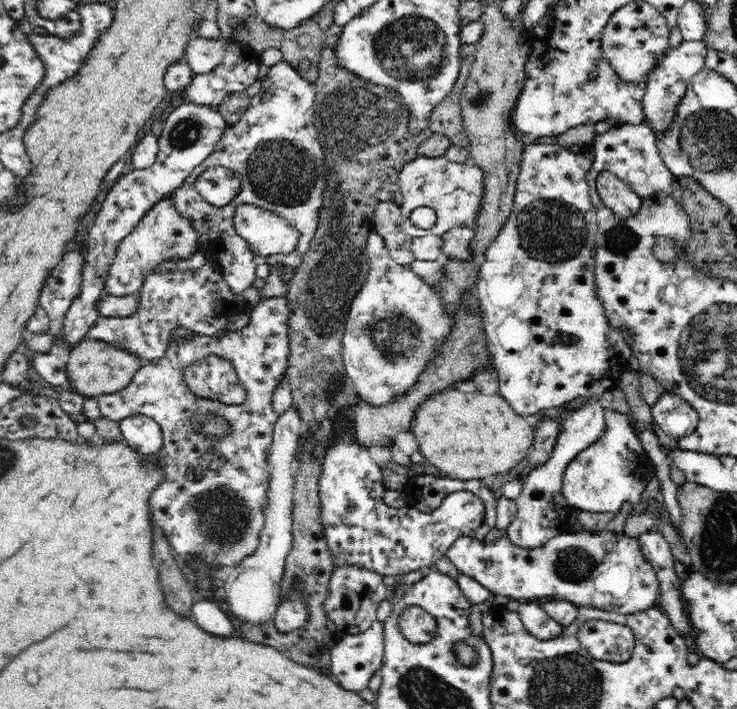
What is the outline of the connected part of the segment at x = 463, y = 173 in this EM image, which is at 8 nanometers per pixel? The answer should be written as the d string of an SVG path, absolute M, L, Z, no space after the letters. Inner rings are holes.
M417 155L410 162L404 163L397 174L397 186L403 194L399 207L401 208L401 230L411 237L428 235L442 236L456 227L468 227L473 231L477 227L477 218L481 198L483 197L483 172L475 163L464 164L452 162L446 157ZM418 206L430 206L436 211L437 222L430 230L421 230L412 224L410 215Z

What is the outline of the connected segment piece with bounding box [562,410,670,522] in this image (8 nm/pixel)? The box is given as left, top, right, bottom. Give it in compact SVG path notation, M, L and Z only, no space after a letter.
M604 410L606 430L600 436L599 442L582 450L575 460L570 462L564 472L562 482L562 495L566 502L577 511L586 512L614 512L618 514L624 506L624 502L630 502L634 512L642 514L646 508L654 506L660 508L662 520L670 522L666 510L656 500L644 500L640 494L644 494L648 482L655 477L654 463L642 446L639 435L632 427L632 418L614 410Z

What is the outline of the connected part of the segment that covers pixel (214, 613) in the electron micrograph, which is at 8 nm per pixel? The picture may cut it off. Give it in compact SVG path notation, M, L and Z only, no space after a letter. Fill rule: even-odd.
M209 601L196 602L192 606L192 620L206 632L214 634L214 636L222 636L228 638L234 632L232 620L228 618L228 613L223 612L219 607L219 603Z

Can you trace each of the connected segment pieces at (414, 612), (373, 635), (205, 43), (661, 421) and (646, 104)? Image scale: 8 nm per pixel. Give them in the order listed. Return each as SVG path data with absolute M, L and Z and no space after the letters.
M419 606L408 607L398 617L400 632L414 644L426 644L437 633L436 619Z
M376 619L368 630L360 634L343 634L332 647L330 672L334 674L336 682L346 690L356 693L358 690L369 688L369 682L376 670L380 670L383 663L384 635L383 623Z
M222 36L215 39L196 37L188 42L184 60L194 73L207 73L222 62L227 50L227 42Z
M664 389L651 409L653 420L659 429L676 440L696 430L697 413L677 394L669 394Z
M683 39L676 48L669 47L649 72L643 96L644 123L653 130L655 136L670 128L676 116L676 108L680 106L686 94L688 82L693 80L693 76L705 67L708 51L705 43L704 40Z

